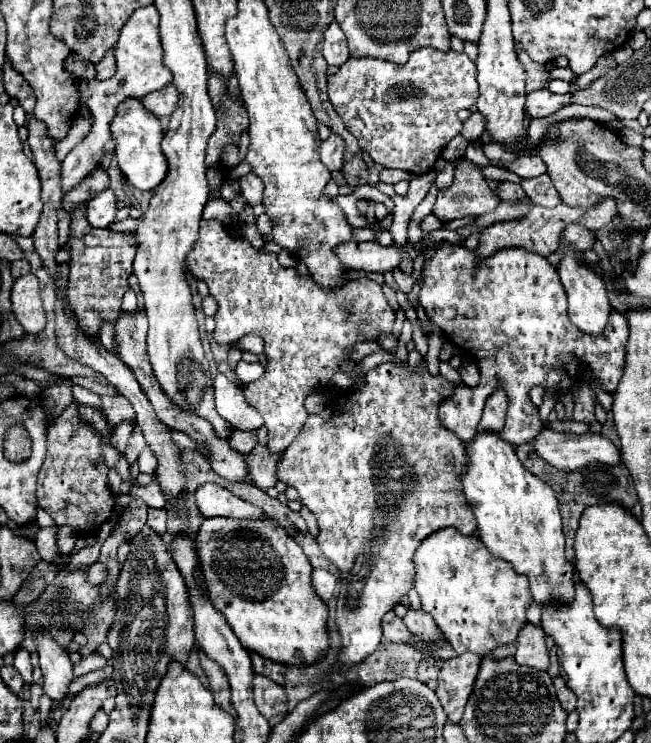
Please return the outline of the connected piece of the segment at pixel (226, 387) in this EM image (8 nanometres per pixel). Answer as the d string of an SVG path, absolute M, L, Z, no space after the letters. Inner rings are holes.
M217 374L215 378L215 406L221 418L225 418L233 428L239 430L259 430L265 422L261 422L261 414L253 410L245 402L243 388L227 380L227 376Z

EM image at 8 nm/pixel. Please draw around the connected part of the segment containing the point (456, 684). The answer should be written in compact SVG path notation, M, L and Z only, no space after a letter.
M461 654L441 666L437 696L441 706L445 708L447 718L455 724L461 720L469 694L473 692L481 660L481 654Z

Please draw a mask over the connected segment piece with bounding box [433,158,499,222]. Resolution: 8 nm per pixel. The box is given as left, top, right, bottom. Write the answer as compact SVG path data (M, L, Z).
M461 158L459 166L455 168L453 186L437 194L433 216L441 222L451 222L489 212L497 204L499 198L493 196L493 190L481 174L481 168Z

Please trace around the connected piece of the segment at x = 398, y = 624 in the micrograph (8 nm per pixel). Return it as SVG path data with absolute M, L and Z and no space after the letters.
M387 612L383 618L383 640L411 644L411 638L413 638L413 634L407 630L403 620L397 618L395 612Z

